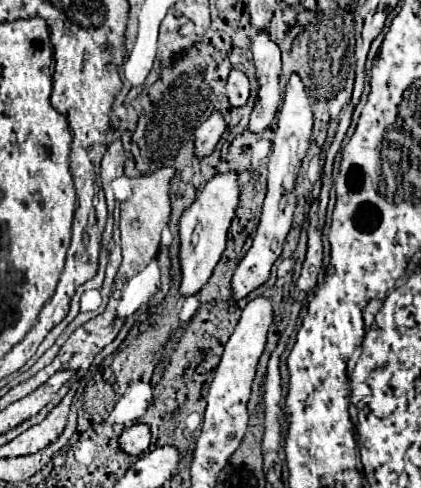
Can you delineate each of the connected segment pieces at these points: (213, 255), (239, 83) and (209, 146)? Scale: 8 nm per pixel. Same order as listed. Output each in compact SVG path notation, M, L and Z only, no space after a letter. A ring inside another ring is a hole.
M225 173L215 175L205 183L201 189L201 195L193 201L193 205L181 215L179 221L179 265L181 265L181 285L179 293L183 297L191 297L199 293L199 289L209 281L215 265L219 263L225 243L227 243L227 229L231 225L231 219L235 217L237 209L237 175Z
M233 69L227 79L227 97L233 107L243 107L249 99L249 79L243 71Z
M213 113L197 131L195 131L195 157L209 157L225 131L225 121L221 113Z

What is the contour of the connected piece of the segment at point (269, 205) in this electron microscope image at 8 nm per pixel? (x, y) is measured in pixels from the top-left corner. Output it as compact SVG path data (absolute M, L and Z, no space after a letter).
M291 75L285 95L283 95L283 105L279 109L279 121L275 129L275 139L273 139L273 149L269 155L269 177L267 177L267 197L263 203L259 227L253 239L251 249L247 255L241 259L231 283L233 283L233 301L239 301L247 297L255 287L263 285L271 273L273 263L283 251L285 237L291 229L293 221L293 211L295 211L295 177L299 173L301 161L309 149L309 137L313 129L313 113L311 113L311 103L305 93L305 87L297 75Z

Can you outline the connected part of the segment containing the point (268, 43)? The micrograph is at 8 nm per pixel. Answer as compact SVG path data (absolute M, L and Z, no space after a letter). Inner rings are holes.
M265 31L253 37L251 51L253 51L253 65L257 69L259 97L251 111L249 131L261 133L273 123L279 109L279 101L281 101L281 85L279 85L281 51L277 43L273 43Z

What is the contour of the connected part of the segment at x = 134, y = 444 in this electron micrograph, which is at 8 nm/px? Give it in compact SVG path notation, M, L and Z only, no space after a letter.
M135 423L133 427L125 429L119 439L119 449L127 455L141 455L149 449L151 443L151 427L145 423Z

